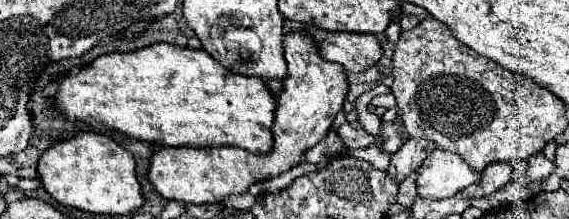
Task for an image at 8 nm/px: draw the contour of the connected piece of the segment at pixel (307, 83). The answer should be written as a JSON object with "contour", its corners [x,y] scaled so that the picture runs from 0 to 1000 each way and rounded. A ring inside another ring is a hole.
{"contour":[[[510,142],[499,160],[499,269],[506,288],[506,352],[489,434],[485,553],[478,580],[482,680],[467,708],[432,699],[418,671],[285,671],[264,726],[264,772],[257,817],[267,863],[288,909],[320,918],[320,927],[387,927],[408,881],[432,881],[436,854],[450,826],[485,808],[517,753],[531,744],[534,689],[562,653],[576,589],[583,580],[587,534],[601,507],[612,370],[608,324],[594,288],[580,288],[559,251],[559,196],[541,160],[541,142]],[[513,333],[527,333],[513,361]]]}

